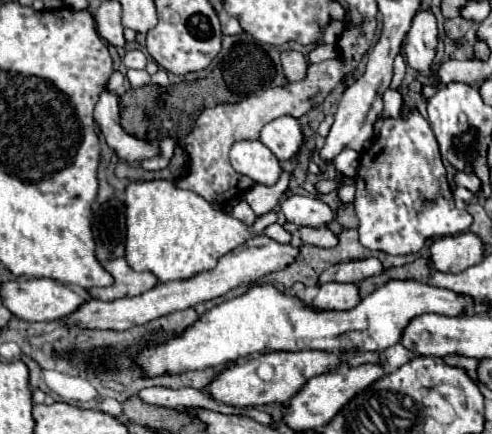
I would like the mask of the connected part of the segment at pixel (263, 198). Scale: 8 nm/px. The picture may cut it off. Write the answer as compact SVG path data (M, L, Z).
M284 171L284 173L280 175L278 183L274 183L272 187L266 187L266 185L258 185L258 183L254 183L254 185L246 191L244 199L248 201L248 205L252 207L252 211L256 213L256 217L260 217L260 215L272 211L272 207L278 205L280 197L282 197L284 191L288 189L290 179L292 179L292 175L290 175L288 171Z

